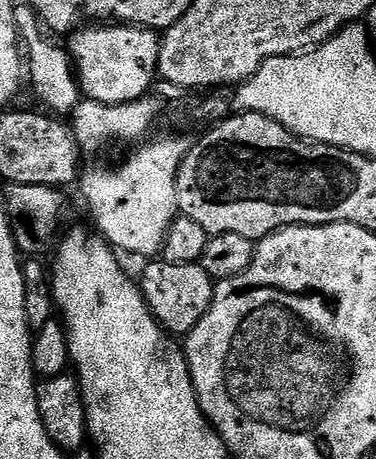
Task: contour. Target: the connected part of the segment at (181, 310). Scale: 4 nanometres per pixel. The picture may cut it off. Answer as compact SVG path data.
M151 259L144 265L147 266L143 269L143 278L140 276L137 284L143 293L145 303L151 309L151 314L158 319L168 334L179 339L186 338L209 311L213 303L216 282L198 263L182 265L162 259Z

